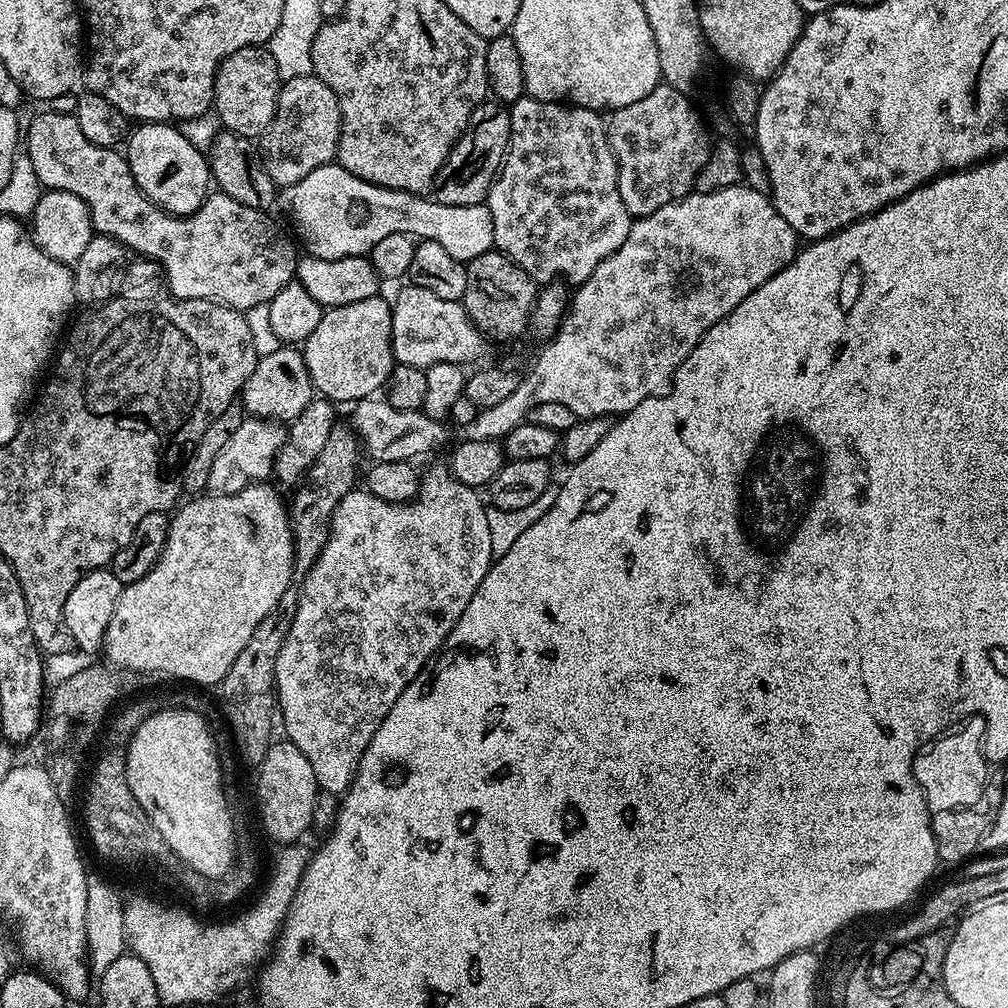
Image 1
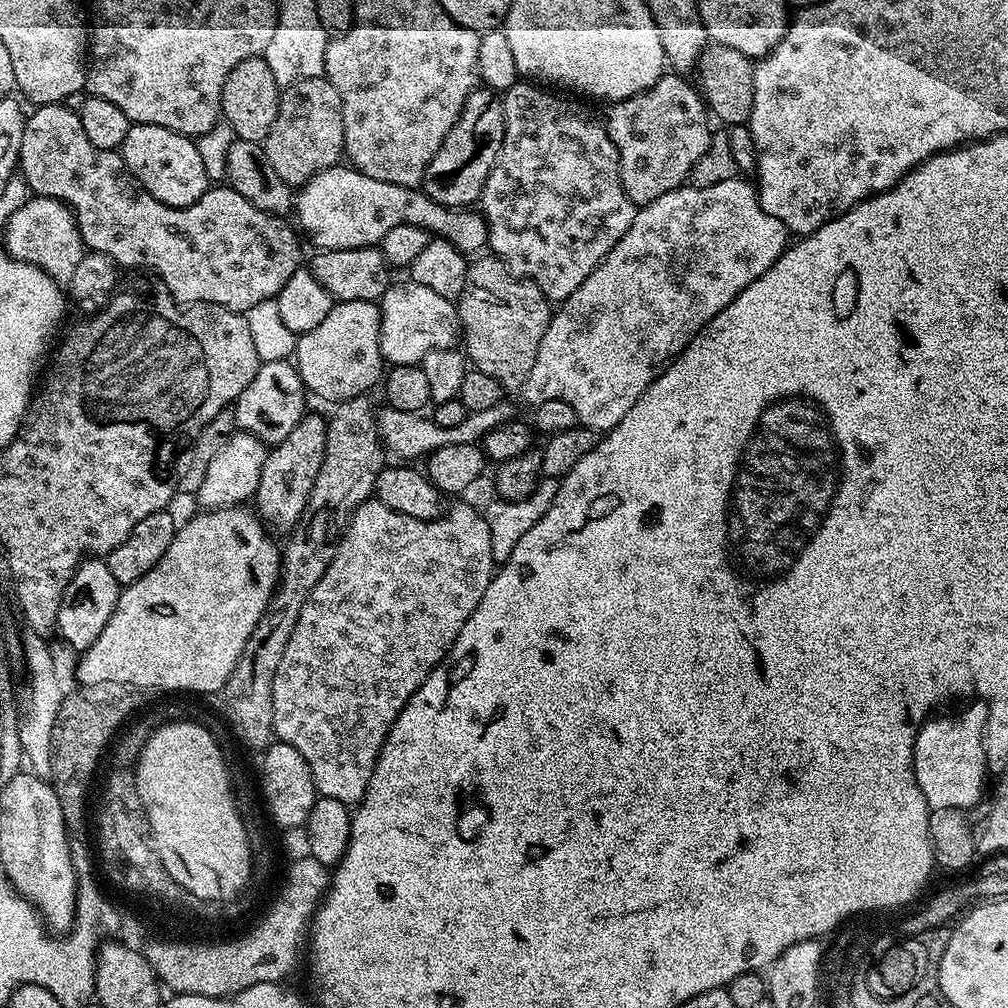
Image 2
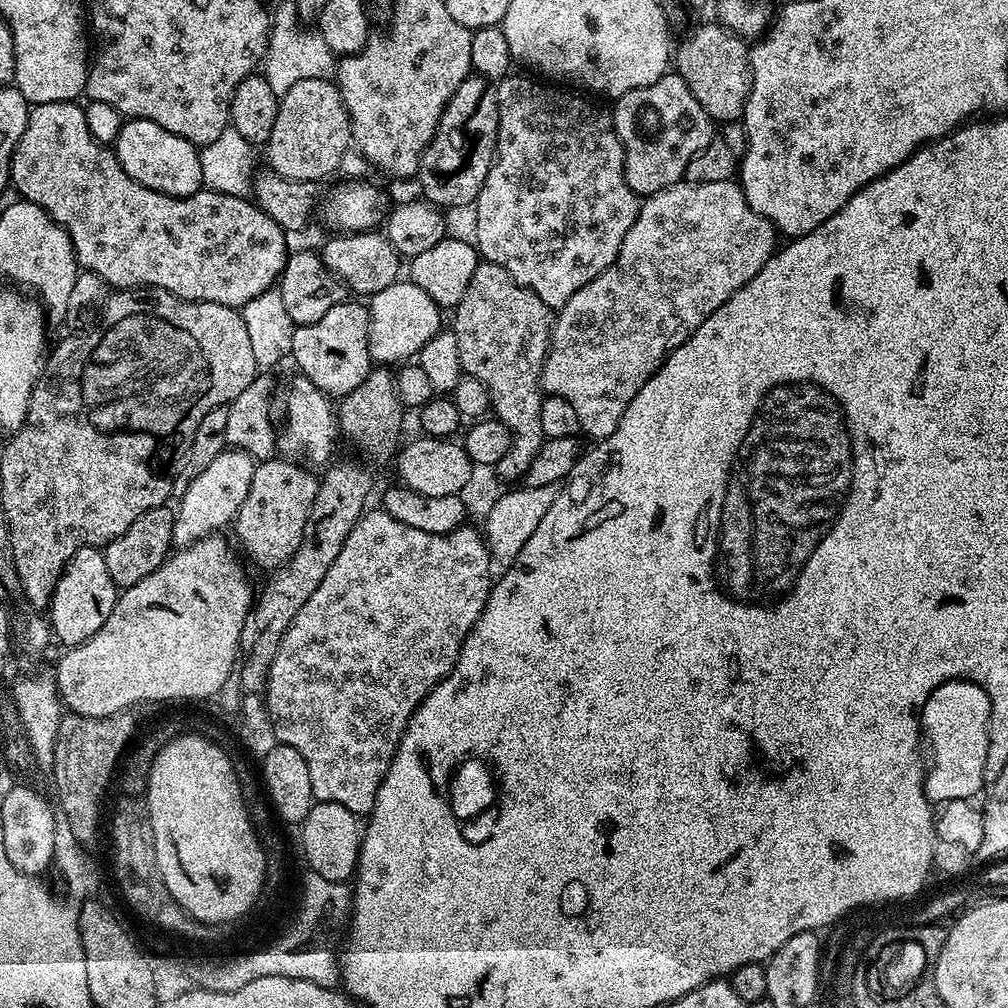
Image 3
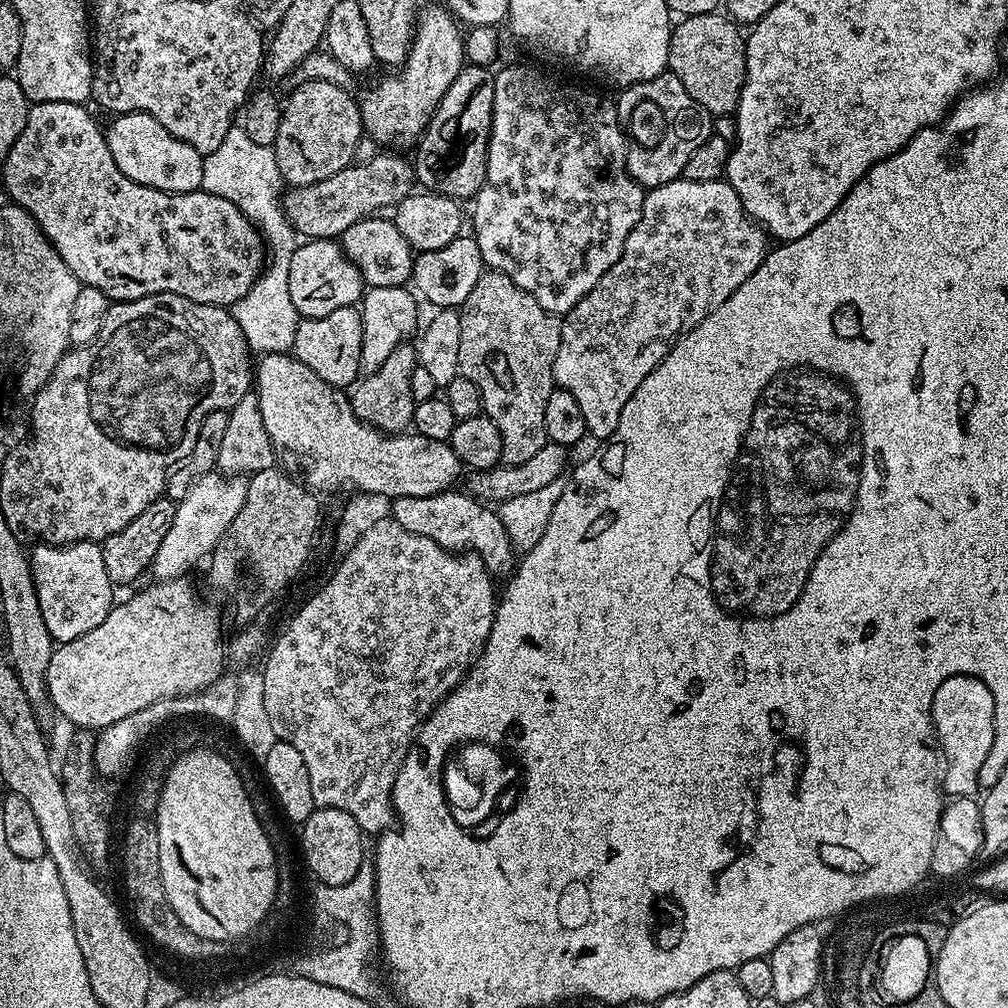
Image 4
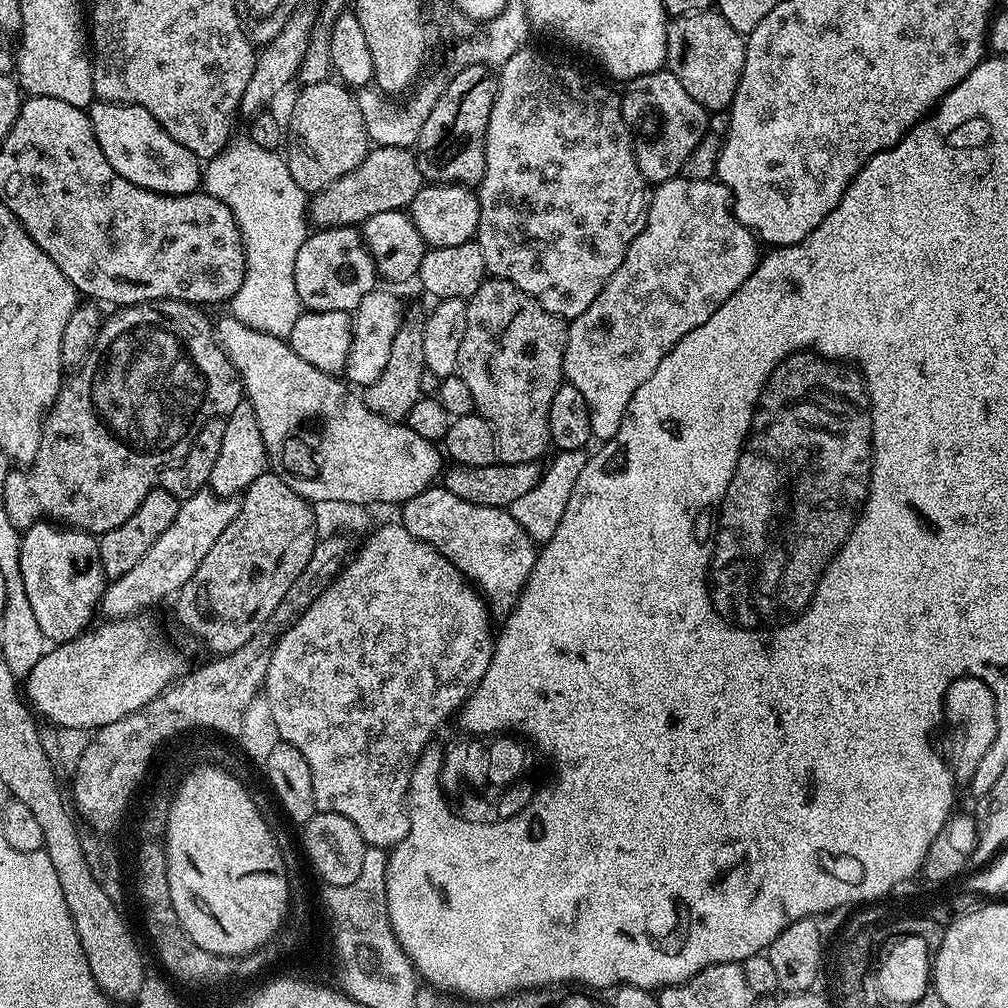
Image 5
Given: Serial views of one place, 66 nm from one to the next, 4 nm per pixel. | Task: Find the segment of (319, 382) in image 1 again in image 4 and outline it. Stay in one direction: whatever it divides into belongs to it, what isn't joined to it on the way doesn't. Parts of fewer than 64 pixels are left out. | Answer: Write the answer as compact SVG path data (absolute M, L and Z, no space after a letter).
M359 307L338 308L322 318L301 319L296 326L291 351L296 359L310 366L310 370L314 370L322 382L333 384L341 390L355 385L362 372L362 318Z

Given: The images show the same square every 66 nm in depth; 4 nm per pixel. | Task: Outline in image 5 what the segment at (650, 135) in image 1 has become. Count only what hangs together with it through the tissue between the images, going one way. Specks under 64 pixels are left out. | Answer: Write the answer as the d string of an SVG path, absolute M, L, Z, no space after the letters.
M669 70L658 71L658 78L648 84L650 90L658 94L658 100L664 102L666 114L662 114L662 118L654 118L654 124L646 124L632 131L632 134L656 134L632 136L632 153L636 155L636 165L640 173L649 185L655 186L677 179L683 173L686 158L690 158L690 150L694 150L694 146L698 146L700 139L709 131L710 116L703 106L686 94L685 87Z

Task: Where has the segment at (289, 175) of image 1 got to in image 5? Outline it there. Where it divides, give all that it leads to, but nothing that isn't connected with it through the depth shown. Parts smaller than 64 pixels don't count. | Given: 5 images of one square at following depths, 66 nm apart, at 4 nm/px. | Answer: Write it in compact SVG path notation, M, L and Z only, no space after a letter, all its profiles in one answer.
M329 78L299 90L292 104L292 117L286 120L286 159L294 182L315 194L353 172L368 156L370 141L355 95L345 85Z

